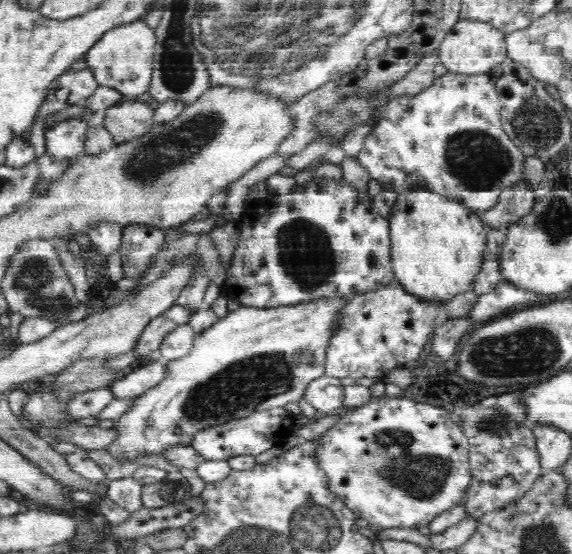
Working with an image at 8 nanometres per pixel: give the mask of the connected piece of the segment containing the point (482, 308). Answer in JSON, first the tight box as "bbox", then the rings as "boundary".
{"bbox":[465,279,547,321],"boundary":[[[502,279],[492,292],[480,295],[465,316],[473,318],[473,321],[486,321],[509,307],[516,307],[523,303],[537,303],[543,299],[547,299],[547,297],[533,297],[533,292],[517,288],[509,281]]]}

